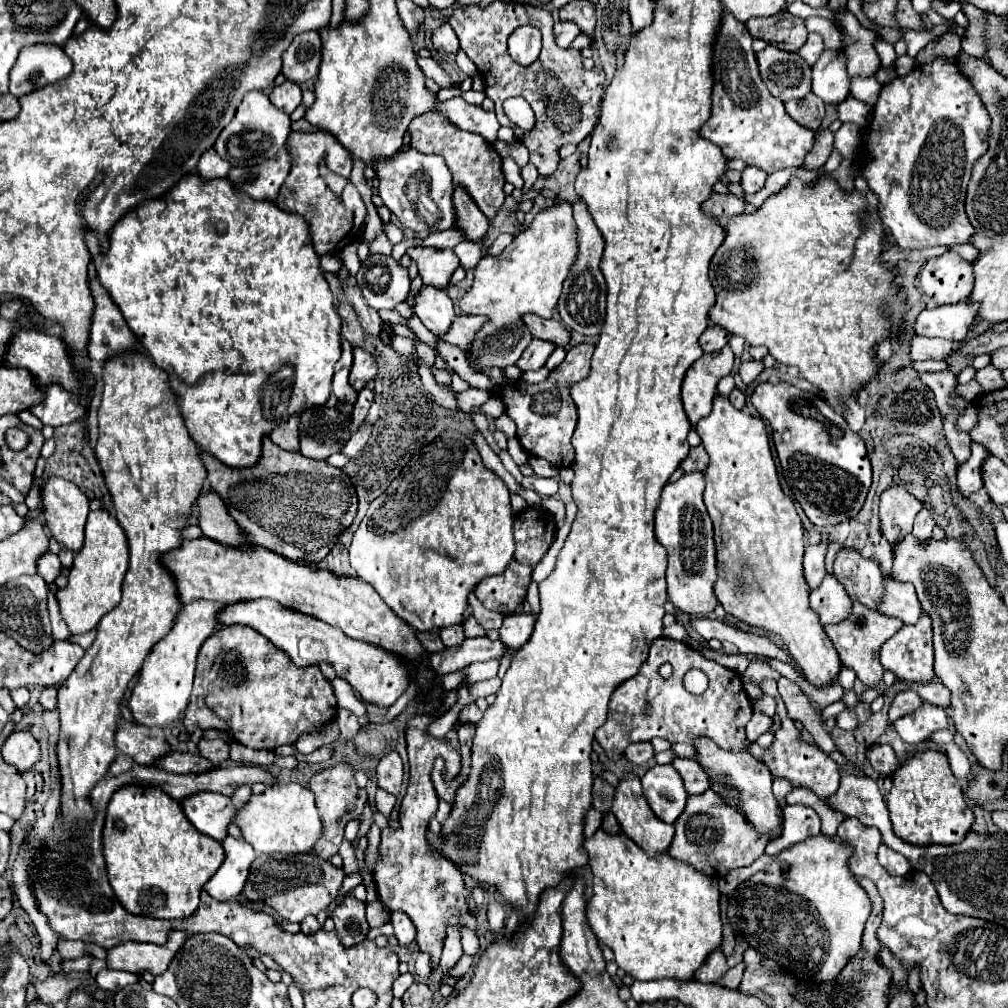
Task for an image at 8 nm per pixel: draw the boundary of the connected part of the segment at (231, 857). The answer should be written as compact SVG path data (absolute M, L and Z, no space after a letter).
M227 836L221 840L225 850L225 860L221 868L209 878L205 890L211 898L233 900L245 886L251 862L255 860L255 850L241 838Z

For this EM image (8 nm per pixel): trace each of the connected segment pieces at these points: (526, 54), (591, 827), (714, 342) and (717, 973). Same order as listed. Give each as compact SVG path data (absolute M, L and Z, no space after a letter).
M521 26L509 36L509 54L517 64L529 66L537 60L541 50L541 34L533 26Z
M589 808L585 814L585 836L591 836L599 826L601 826L601 812Z
M711 326L701 334L699 346L703 352L715 352L715 350L721 350L727 342L729 342L729 332L719 326Z
M715 950L715 954L709 954L705 966L701 966L701 970L697 970L695 980L699 980L699 982L715 982L715 980L719 980L725 972L727 972L725 956L723 956L721 950Z

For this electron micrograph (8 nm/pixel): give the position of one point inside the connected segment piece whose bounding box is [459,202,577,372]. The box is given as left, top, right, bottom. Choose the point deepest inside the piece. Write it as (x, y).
(526, 278)

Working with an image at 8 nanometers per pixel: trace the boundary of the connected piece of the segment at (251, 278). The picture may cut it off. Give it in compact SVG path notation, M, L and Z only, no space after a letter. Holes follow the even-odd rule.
M187 174L163 198L149 200L131 214L125 214L113 226L109 234L109 248L103 254L99 252L93 234L87 234L87 246L93 252L101 286L109 292L109 296L113 296L113 302L119 306L125 322L139 338L143 350L147 350L151 360L169 374L169 384L179 398L181 412L185 414L185 426L203 452L215 456L231 468L255 466L261 458L263 438L269 436L279 422L287 422L305 408L319 404L323 406L329 400L333 366L341 356L341 320L333 308L333 296L319 266L319 256L313 250L305 218L277 210L277 206L271 202L253 202L249 196L239 194L239 190L235 190L227 178L213 178L205 182L197 174ZM217 224L223 224L225 228L219 230Z

